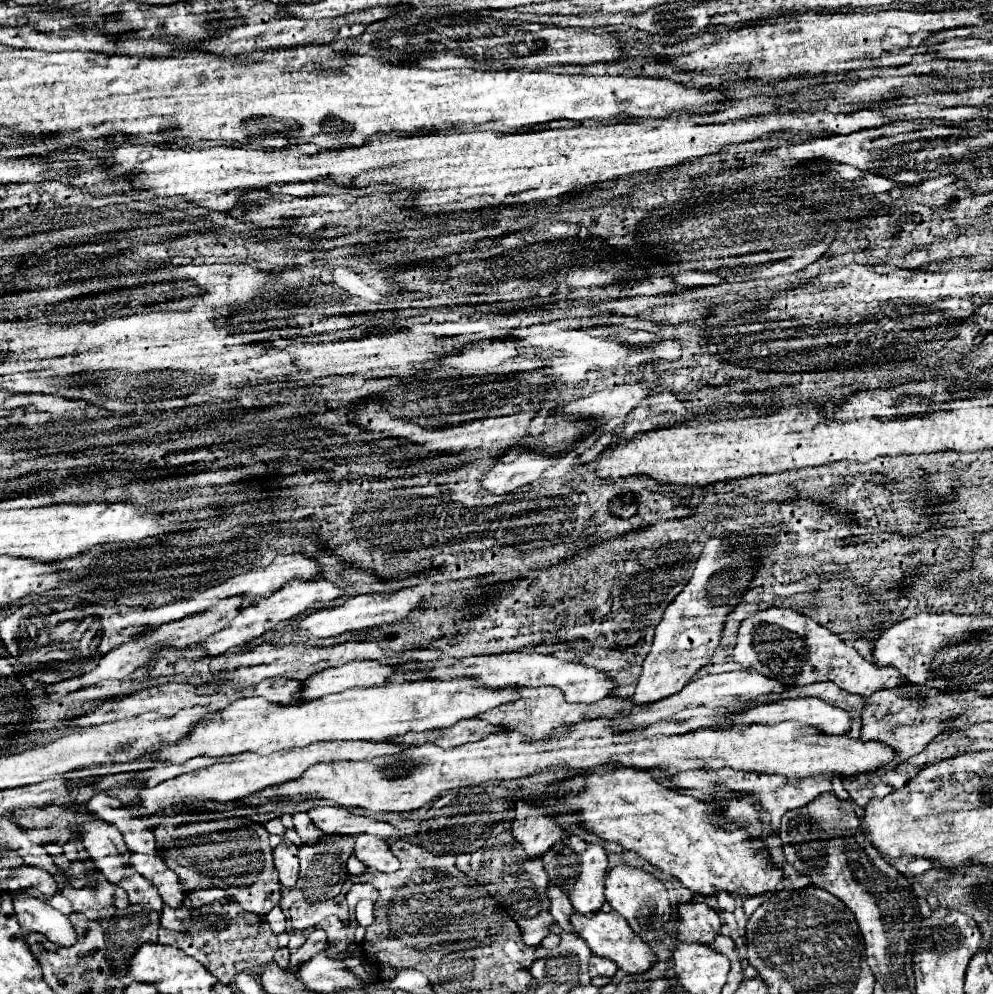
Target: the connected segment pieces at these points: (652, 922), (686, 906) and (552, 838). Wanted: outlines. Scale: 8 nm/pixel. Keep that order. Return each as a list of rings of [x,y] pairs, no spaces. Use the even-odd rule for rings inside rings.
[[[617,865],[609,871],[605,879],[605,899],[613,907],[613,911],[621,913],[635,935],[639,935],[645,943],[661,941],[667,937],[667,925],[671,921],[673,909],[667,897],[667,889],[659,879],[655,879],[651,873],[645,873],[643,869],[633,869],[625,865]]]
[[[681,903],[679,909],[679,931],[677,937],[683,943],[705,943],[709,945],[721,929],[721,919],[705,903]]]
[[[515,803],[513,837],[523,845],[529,857],[541,857],[555,841],[563,839],[567,831],[559,825],[559,815],[547,815],[537,803]],[[533,805],[533,807],[529,807]]]

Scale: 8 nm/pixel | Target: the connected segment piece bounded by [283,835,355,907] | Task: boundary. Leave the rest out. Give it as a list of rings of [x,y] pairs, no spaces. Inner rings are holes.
[[[321,835],[321,839],[313,845],[303,843],[301,845],[301,853],[299,853],[299,861],[301,861],[301,869],[299,869],[299,883],[293,889],[289,889],[289,893],[285,893],[285,907],[289,907],[293,901],[299,899],[309,899],[309,901],[321,901],[327,897],[335,897],[341,893],[343,883],[347,881],[347,859],[353,853],[353,843],[355,837],[353,835]]]

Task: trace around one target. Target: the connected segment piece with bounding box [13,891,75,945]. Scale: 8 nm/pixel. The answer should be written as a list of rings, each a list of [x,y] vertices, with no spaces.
[[[21,891],[13,893],[13,905],[17,921],[25,931],[45,933],[49,941],[57,945],[73,945],[75,933],[69,919],[63,913],[59,913],[41,899],[23,895]]]

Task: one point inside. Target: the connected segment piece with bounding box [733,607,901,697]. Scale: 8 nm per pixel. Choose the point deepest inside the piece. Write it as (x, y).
(781, 644)

